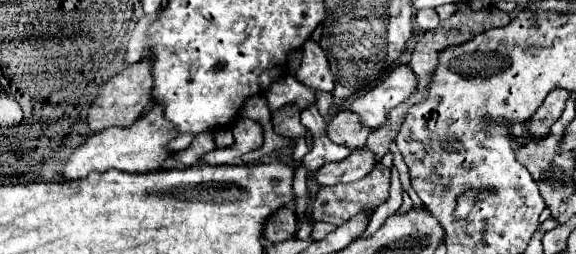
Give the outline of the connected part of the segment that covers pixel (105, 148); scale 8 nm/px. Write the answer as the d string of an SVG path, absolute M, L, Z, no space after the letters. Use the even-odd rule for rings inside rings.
M153 106L147 114L143 114L133 126L129 128L107 128L97 134L91 134L63 164L65 178L85 178L89 172L105 172L105 170L119 170L127 174L143 174L157 170L163 160L171 156L165 150L165 144L177 136L177 130L165 120L163 108Z

